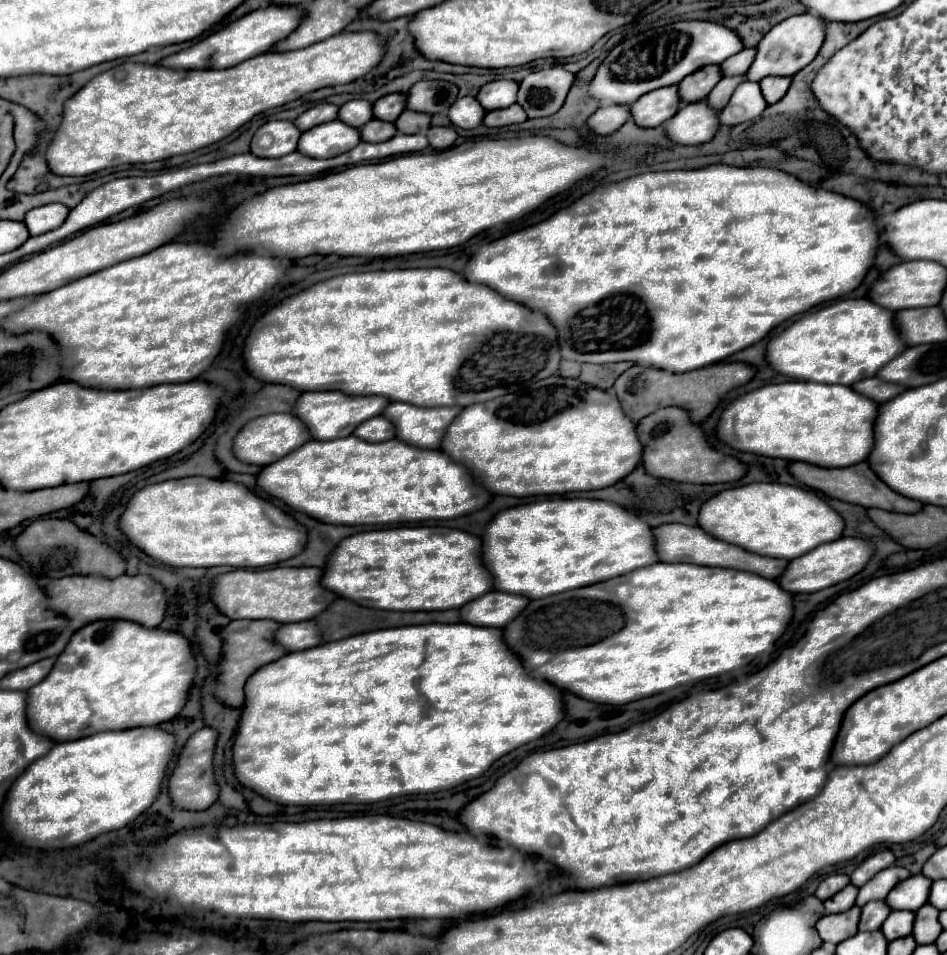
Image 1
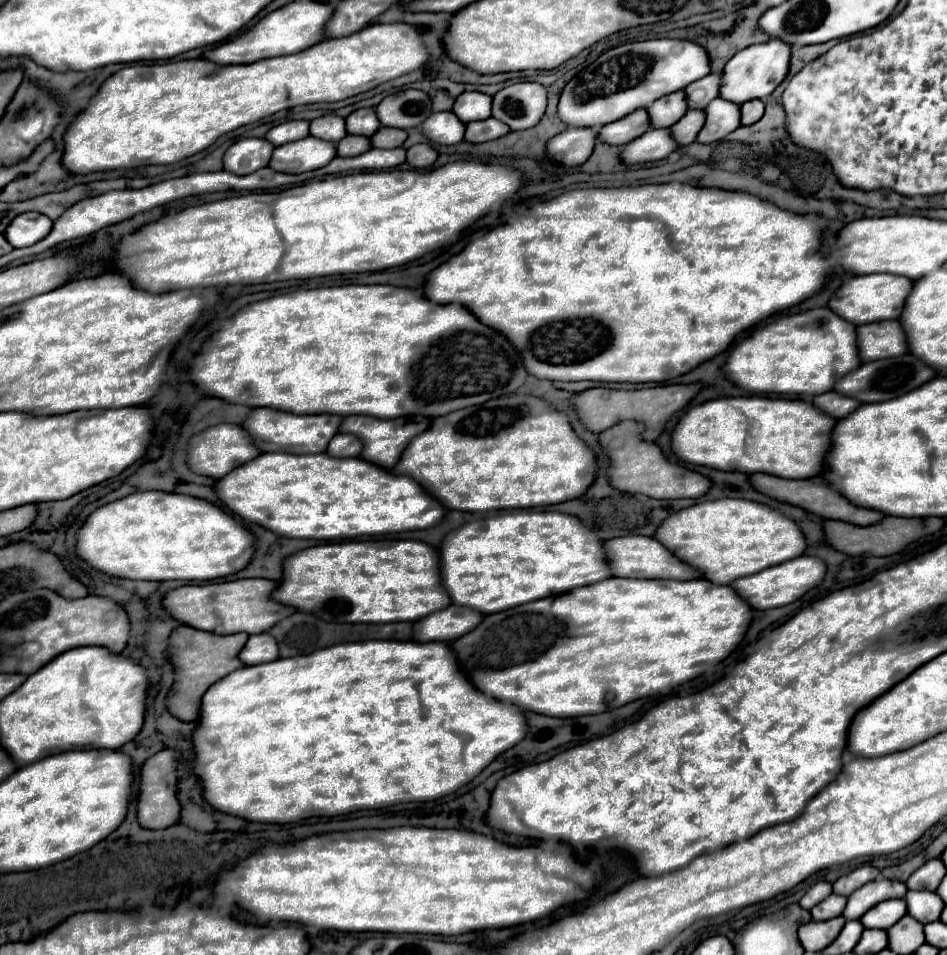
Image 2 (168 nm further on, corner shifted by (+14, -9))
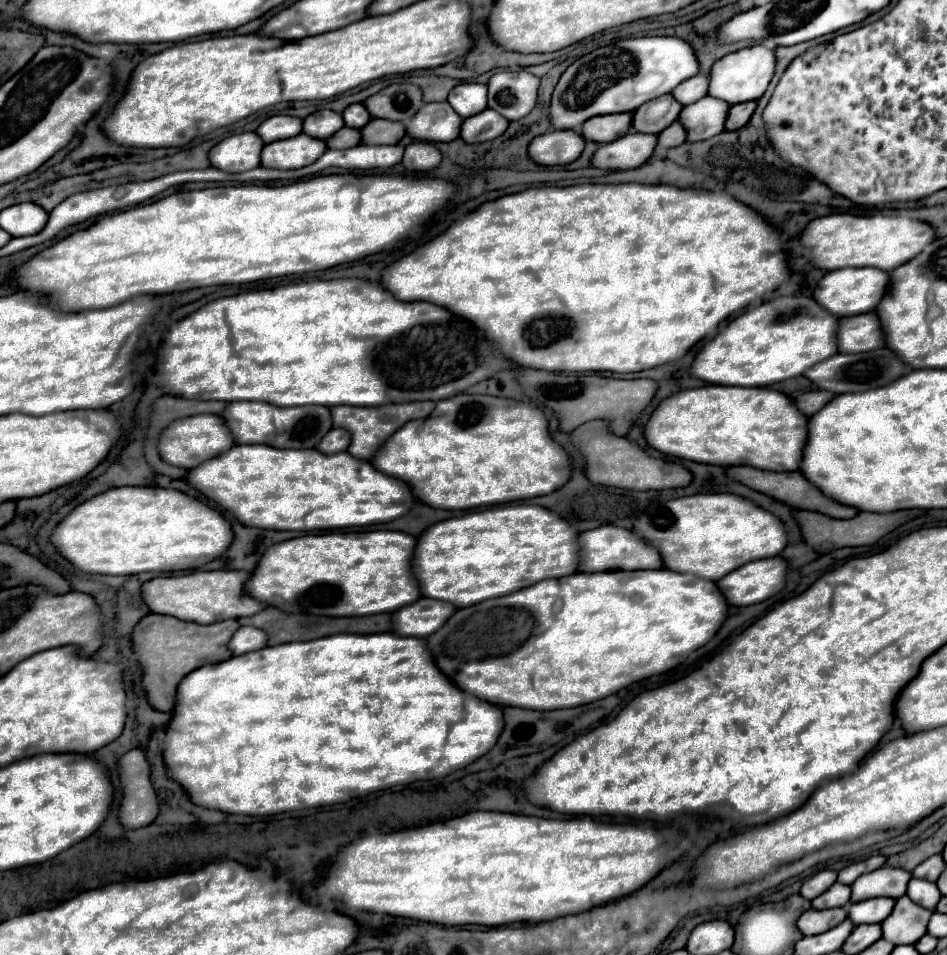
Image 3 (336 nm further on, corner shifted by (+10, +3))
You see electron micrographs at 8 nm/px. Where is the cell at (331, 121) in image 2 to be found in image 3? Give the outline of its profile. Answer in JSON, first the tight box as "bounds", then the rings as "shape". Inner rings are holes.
{"bounds":[303,110,345,140],"shape":[[[319,110],[303,120],[303,134],[319,138],[319,140],[327,140],[343,126],[345,126],[345,122],[343,122],[341,114],[331,112],[331,110]]]}

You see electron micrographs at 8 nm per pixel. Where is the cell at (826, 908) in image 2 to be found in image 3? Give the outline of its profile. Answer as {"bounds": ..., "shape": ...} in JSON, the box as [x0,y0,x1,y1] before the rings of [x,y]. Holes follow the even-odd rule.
{"bounds":[813,882,851,910],"shape":[[[835,882],[829,890],[825,890],[821,896],[817,896],[813,902],[815,910],[825,910],[825,908],[841,908],[847,906],[851,898],[851,888],[845,884]]]}

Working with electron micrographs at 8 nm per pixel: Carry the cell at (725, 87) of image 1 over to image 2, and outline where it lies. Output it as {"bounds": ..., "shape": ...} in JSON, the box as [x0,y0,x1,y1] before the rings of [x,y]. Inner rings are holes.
{"bounds":[671,110,705,146],"shape":[[[687,110],[687,114],[677,124],[673,124],[671,136],[679,146],[687,146],[695,142],[703,124],[705,124],[705,110]]]}

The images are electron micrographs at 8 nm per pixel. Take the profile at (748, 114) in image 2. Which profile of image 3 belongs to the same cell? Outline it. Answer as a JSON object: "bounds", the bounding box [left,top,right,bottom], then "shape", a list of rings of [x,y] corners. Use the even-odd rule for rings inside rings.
{"bounds":[725,102,755,130],"shape":[[[743,102],[743,104],[735,104],[729,108],[729,116],[725,120],[725,130],[737,130],[743,128],[745,122],[749,122],[753,110],[755,110],[755,102]]]}

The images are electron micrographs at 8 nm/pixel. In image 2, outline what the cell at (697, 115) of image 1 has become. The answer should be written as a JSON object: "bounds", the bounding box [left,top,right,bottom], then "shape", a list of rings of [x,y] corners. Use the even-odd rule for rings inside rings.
{"bounds":[621,128,677,164],"shape":[[[651,128],[637,140],[625,144],[621,148],[621,158],[627,164],[637,164],[637,162],[653,162],[653,160],[663,160],[671,152],[677,150],[677,144],[669,140],[669,130],[667,128]]]}

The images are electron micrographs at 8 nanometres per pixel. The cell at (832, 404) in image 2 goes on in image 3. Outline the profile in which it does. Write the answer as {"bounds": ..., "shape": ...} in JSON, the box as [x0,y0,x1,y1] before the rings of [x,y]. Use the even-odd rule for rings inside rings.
{"bounds":[793,390,835,416],"shape":[[[813,390],[813,392],[805,392],[801,396],[797,396],[793,400],[793,404],[797,404],[799,412],[805,412],[805,416],[813,416],[813,412],[817,412],[819,408],[823,408],[829,398],[833,398],[835,394],[831,392],[823,392],[823,390]]]}

